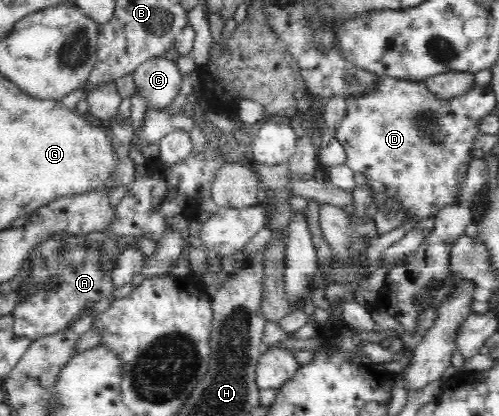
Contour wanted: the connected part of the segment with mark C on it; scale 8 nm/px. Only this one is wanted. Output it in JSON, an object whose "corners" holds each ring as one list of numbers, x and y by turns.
{"corners":[[157,56,140,64,131,73,136,92,147,102,149,108,165,108,177,98,182,86,182,74,176,61]]}

